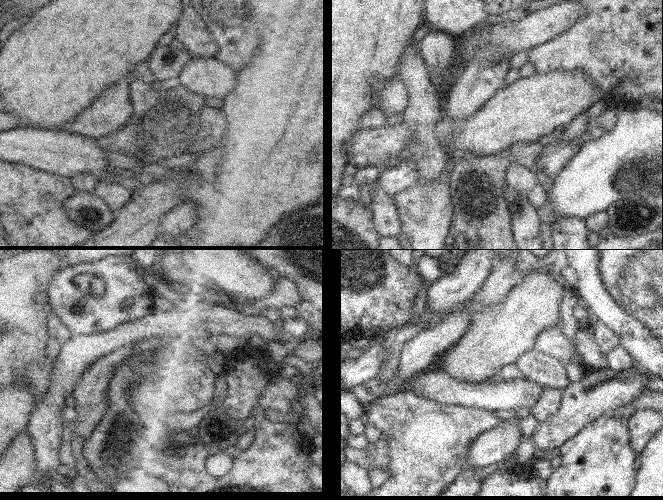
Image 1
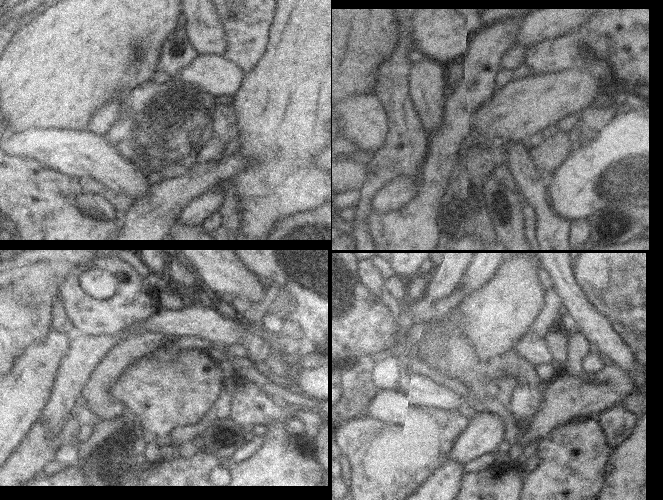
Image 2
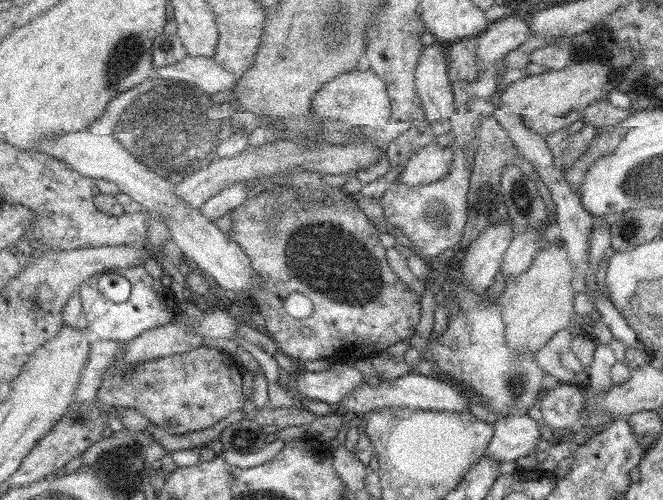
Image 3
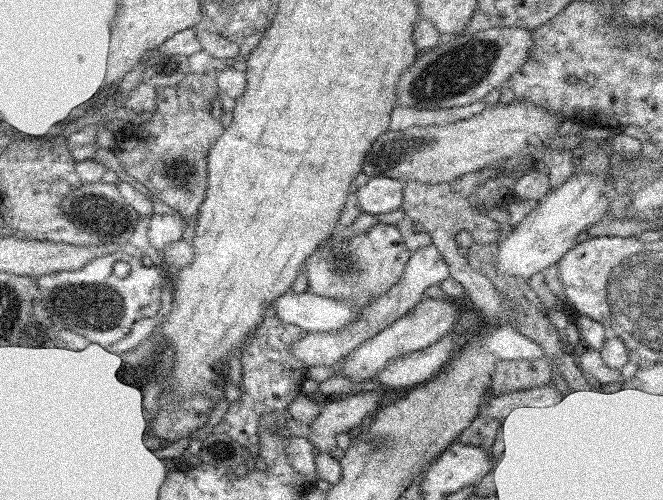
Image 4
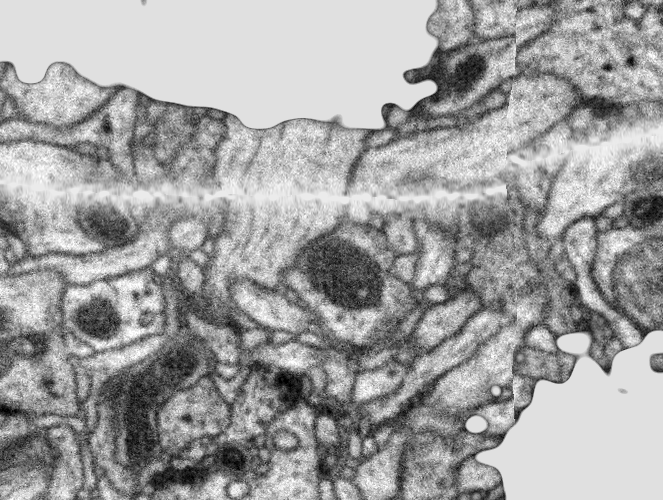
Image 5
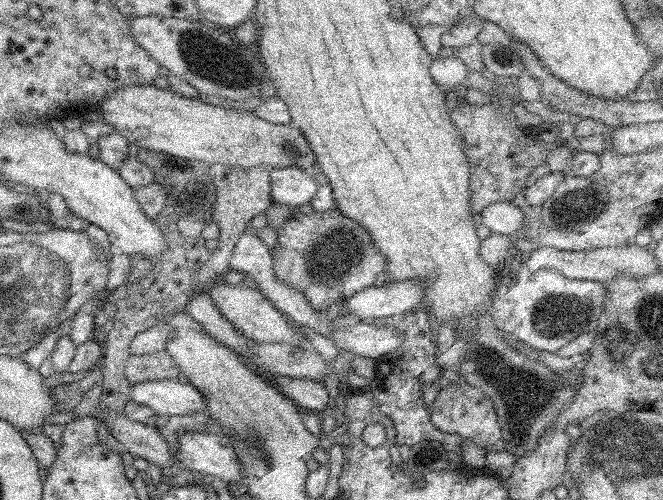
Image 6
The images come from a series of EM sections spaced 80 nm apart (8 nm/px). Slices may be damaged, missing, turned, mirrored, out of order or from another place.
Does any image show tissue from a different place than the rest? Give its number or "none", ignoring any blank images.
none

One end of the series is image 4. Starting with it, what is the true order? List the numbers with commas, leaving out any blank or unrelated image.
4, 6, 5, 1, 2, 3

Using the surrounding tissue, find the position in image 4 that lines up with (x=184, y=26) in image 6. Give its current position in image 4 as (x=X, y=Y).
(x=490, y=34)

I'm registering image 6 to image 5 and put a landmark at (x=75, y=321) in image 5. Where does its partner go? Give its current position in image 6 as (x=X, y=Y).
(x=583, y=317)

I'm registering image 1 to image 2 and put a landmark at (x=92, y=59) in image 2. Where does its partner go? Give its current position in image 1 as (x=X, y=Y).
(x=84, y=61)

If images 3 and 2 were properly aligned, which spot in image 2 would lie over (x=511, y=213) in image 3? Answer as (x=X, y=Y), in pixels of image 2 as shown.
(x=486, y=211)

